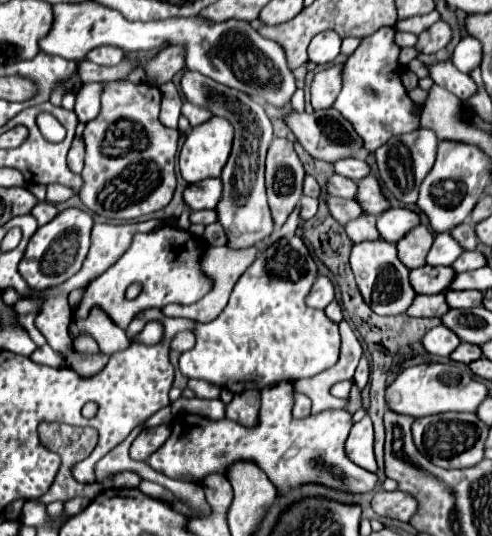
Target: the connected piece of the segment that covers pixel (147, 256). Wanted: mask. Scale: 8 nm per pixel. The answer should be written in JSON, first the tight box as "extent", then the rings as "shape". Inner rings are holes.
{"extent":[75,227,209,329],"shape":[[[161,227],[153,233],[139,233],[133,239],[133,245],[125,251],[125,255],[103,275],[89,283],[83,301],[75,311],[75,317],[89,317],[91,309],[99,307],[113,319],[115,325],[127,329],[135,315],[139,315],[145,309],[161,309],[169,303],[195,303],[209,289],[209,279],[199,269],[201,255],[203,249],[195,241],[195,237],[191,233],[179,231],[177,227]],[[135,281],[143,285],[143,291],[135,301],[129,301],[125,299],[125,289]]]}

